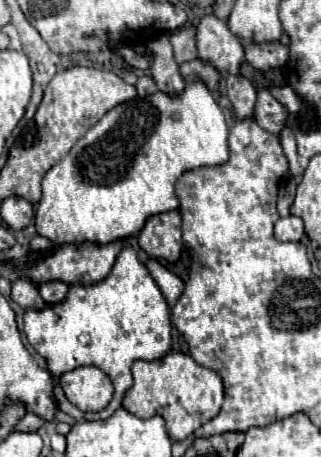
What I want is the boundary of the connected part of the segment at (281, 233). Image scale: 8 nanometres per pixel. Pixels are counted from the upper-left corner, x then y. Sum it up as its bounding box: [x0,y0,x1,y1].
[274,215,304,241]

